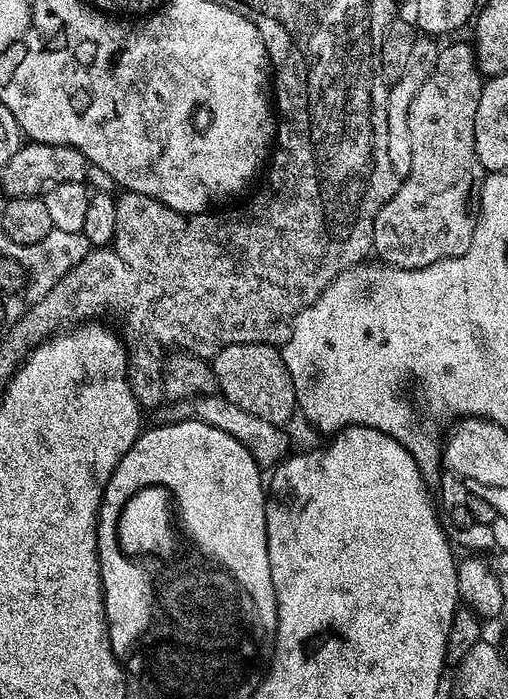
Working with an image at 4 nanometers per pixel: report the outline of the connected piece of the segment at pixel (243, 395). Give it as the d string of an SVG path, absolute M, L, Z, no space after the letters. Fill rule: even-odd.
M231 344L211 357L212 373L219 395L225 396L238 410L246 410L262 422L277 426L297 415L296 384L286 370L281 349L275 344Z

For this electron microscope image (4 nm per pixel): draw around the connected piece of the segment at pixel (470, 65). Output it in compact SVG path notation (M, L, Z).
M443 45L430 78L422 82L422 90L418 90L418 94L414 94L414 102L410 102L410 174L399 181L390 202L386 202L386 206L382 206L374 218L372 252L377 261L391 268L425 268L443 260L458 258L470 250L476 221L473 209L468 209L468 203L471 200L473 203L482 176L482 167L475 153L474 134L481 87L482 74L476 66L473 45Z

